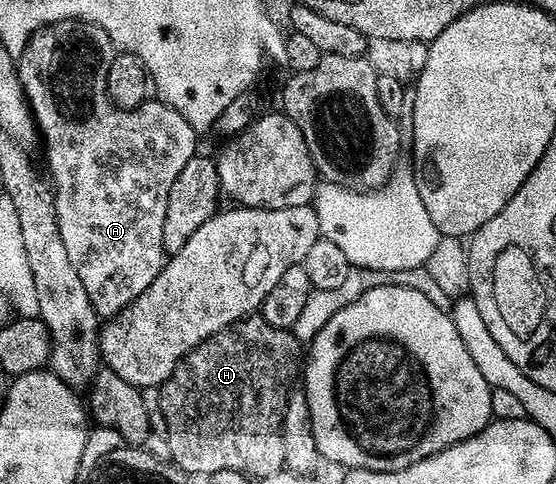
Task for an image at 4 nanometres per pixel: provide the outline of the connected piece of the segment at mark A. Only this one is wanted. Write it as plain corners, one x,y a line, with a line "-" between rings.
56,22
54,26
47,26
38,34
33,35
26,48
23,57
19,62
19,69
24,75
25,97
29,99
29,104
33,108
37,119
38,127
42,130
49,140
49,166
53,169
53,178
55,183
56,205
59,230
62,232
63,245
67,248
67,255
70,256
71,264
79,274
83,285
87,288
87,294
90,297
91,304
101,320
112,320
118,314
122,314
127,307
139,296
159,280
161,273
165,271
167,265
167,251
165,248
165,221
167,220
167,208
169,207
169,197
171,196
172,186
175,184
181,169
181,148
182,146
176,139
181,135
181,130
177,130
177,122
173,122
173,141
170,141
169,147
165,144
155,146
154,152
149,154
145,146
149,146
149,130
145,130
145,122
137,122
137,118
121,118
124,111
117,109
109,97
109,66
107,60
112,59
115,54
113,38
103,28
99,28
94,22

